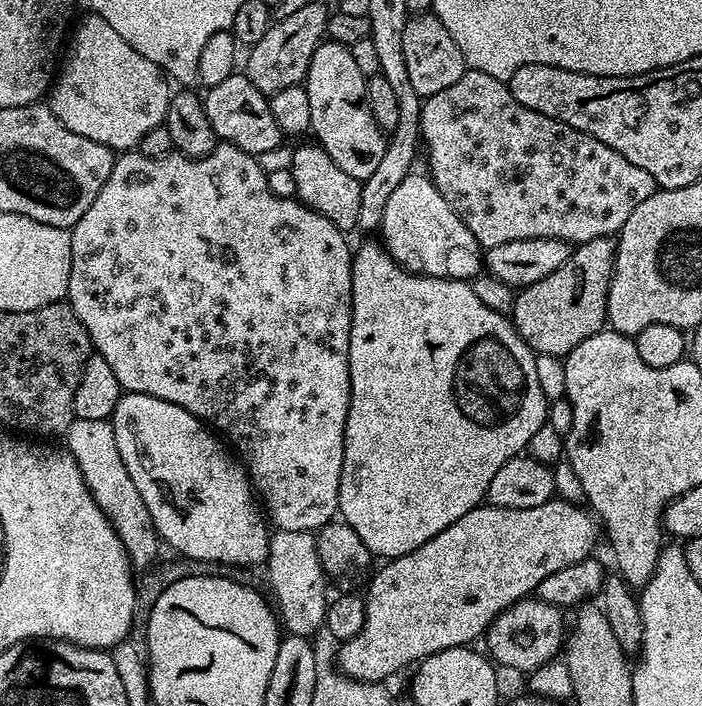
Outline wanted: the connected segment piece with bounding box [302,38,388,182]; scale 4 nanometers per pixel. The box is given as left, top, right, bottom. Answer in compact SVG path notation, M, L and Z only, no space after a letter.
M325 39L314 50L314 58L310 58L308 74L302 83L310 98L310 132L316 135L313 136L315 143L324 148L350 178L358 178L361 182L370 178L378 162L382 162L388 142L384 129L378 127L368 109L366 77L354 62L351 47Z

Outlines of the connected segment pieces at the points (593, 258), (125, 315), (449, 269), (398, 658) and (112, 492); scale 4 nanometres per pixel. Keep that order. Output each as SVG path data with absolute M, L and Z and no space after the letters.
M613 237L594 238L585 244L575 245L569 258L554 270L554 274L546 274L542 282L534 282L530 286L519 289L515 293L516 301L512 304L510 319L518 334L532 348L532 351L544 356L563 358L568 355L578 342L590 338L590 334L601 331L608 319L608 291L612 281L612 271L616 261L616 241Z
M223 142L217 143L214 151L197 160L191 160L189 156L182 156L175 150L158 158L146 158L136 150L128 150L117 155L110 170L110 178L106 178L106 186L102 186L102 190L98 190L98 198L94 198L94 202L90 202L90 210L86 210L86 214L82 214L82 218L78 218L78 222L70 230L72 234L70 238L70 282L68 283L66 303L72 307L74 314L78 314L78 322L82 322L82 326L86 326L86 334L90 338L95 355L106 358L106 363L110 366L110 370L114 370L114 378L118 378L124 392L137 392L154 398L162 398L166 402L174 402L174 406L182 406L182 410L203 420L234 449L235 455L244 465L245 472L248 473L248 479L252 482L255 495L258 497L267 519L273 525L276 523L277 529L316 532L337 515L340 506L344 435L346 434L348 407L352 397L348 355L350 354L350 326L352 325L352 258L354 252L351 247L348 249L349 237L341 232L338 226L334 226L334 222L330 222L330 218L318 214L313 208L307 208L300 203L299 199L287 200L284 196L275 196L271 186L268 185L268 176L264 173L264 168L260 163L261 161L257 157L251 156L246 150L238 150L238 146Z
M409 173L390 194L383 211L381 234L387 251L409 272L465 282L473 281L478 274L480 247L477 239L425 173Z
M553 498L545 502L542 506L534 506L526 510L514 510L513 508L493 508L491 506L481 506L470 510L466 514L462 514L462 518L458 518L458 522L454 522L454 526L446 526L446 530L442 530L442 534L434 534L434 538L430 538L430 542L426 542L422 546L418 546L418 550L414 550L405 556L393 556L387 561L385 568L380 568L376 572L376 577L368 584L368 592L364 596L364 605L366 606L366 622L364 629L354 638L343 641L338 648L338 667L345 676L351 677L352 680L370 680L373 682L387 681L387 676L392 676L395 672L400 672L404 667L415 666L421 660L425 660L427 656L438 654L447 648L463 648L471 645L472 640L476 640L485 635L497 616L501 612L505 612L511 604L516 604L522 599L531 597L535 593L536 587L544 578L550 577L552 574L558 574L560 570L572 567L578 562L591 557L596 551L596 535L601 535L602 528L598 523L597 517L593 515L587 507L581 506L579 503Z
M73 419L66 433L67 440L66 451L78 462L78 470L82 470L82 478L94 502L98 502L119 534L133 569L147 569L157 559L156 551L162 548L162 541L156 535L156 527L146 502L142 502L142 494L138 494L138 486L134 486L134 478L130 478L130 470L126 470L126 462L122 462L122 450L118 450L111 419Z

